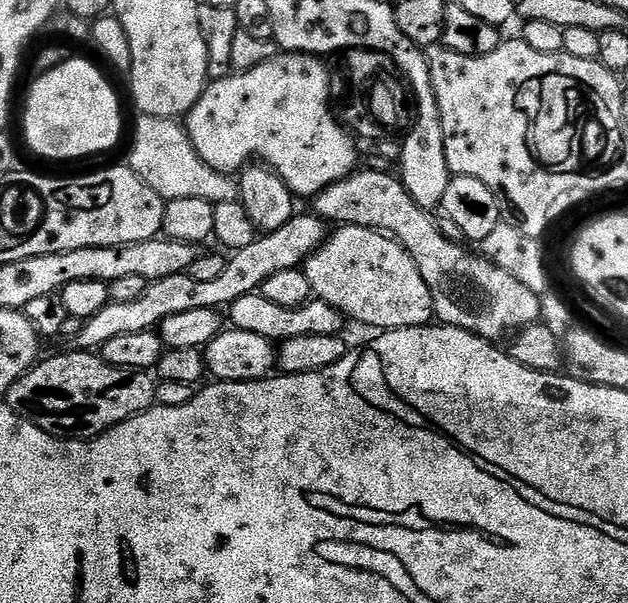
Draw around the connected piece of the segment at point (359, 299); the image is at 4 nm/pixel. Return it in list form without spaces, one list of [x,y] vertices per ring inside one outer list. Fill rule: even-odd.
[[[357,224],[337,227],[324,245],[310,259],[304,261],[302,270],[310,282],[313,297],[334,306],[334,310],[338,310],[349,321],[357,320],[368,328],[376,328],[372,330],[423,328],[433,323],[430,290],[414,258],[410,258],[408,251],[397,240],[374,228],[363,228]]]

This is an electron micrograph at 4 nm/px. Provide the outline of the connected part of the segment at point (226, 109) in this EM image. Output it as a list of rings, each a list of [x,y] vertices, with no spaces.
[[[280,52],[270,62],[254,66],[254,70],[233,72],[231,76],[211,81],[186,117],[186,131],[198,158],[206,166],[229,174],[239,173],[249,162],[263,162],[280,176],[296,198],[315,198],[334,182],[352,175],[358,168],[357,141],[338,119],[333,105],[332,108],[328,105],[328,99],[334,96],[334,84],[324,63],[321,57],[307,52]]]

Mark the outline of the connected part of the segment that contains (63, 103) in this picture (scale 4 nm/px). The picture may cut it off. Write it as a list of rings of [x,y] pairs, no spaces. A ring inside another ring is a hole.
[[[70,58],[62,62],[62,66],[54,66],[54,70],[39,73],[35,77],[32,89],[28,92],[28,101],[24,104],[24,140],[40,156],[45,156],[48,160],[80,160],[83,156],[96,156],[99,152],[108,152],[120,140],[120,100],[116,97],[116,92],[112,89],[112,84],[91,64],[88,60],[76,60]]]

